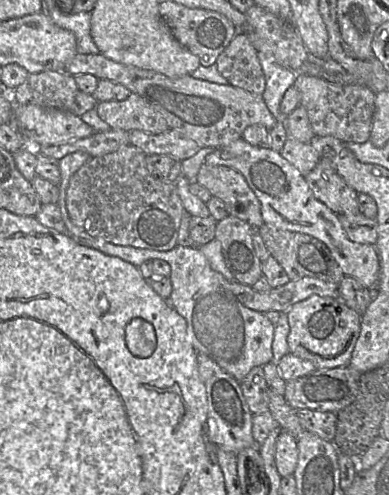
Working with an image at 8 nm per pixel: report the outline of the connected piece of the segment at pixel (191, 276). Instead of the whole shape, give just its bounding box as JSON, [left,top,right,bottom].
[59,152,275,382]

